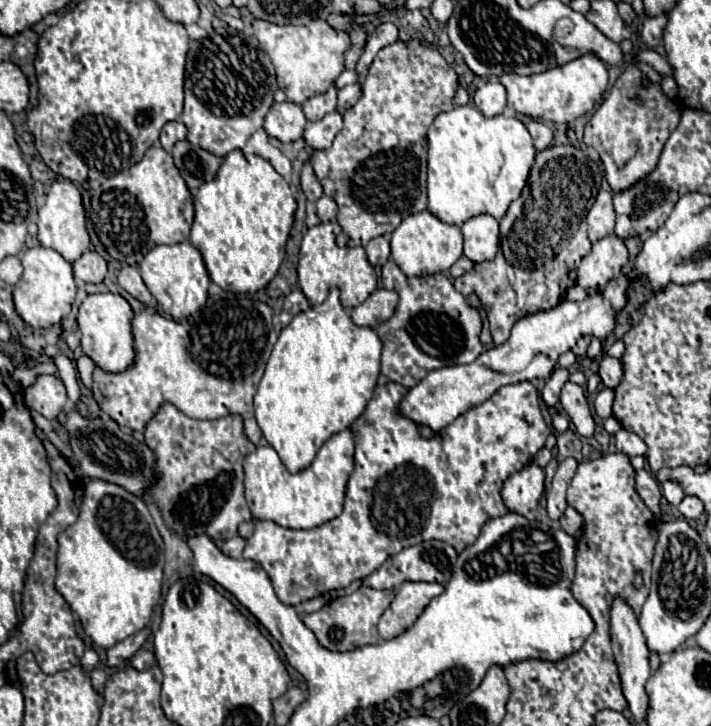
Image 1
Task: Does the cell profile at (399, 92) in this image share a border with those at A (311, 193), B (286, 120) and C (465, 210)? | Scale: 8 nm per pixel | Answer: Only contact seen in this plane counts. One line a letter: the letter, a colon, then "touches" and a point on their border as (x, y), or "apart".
A: touches (316, 177)
B: apart
C: touches (427, 154)

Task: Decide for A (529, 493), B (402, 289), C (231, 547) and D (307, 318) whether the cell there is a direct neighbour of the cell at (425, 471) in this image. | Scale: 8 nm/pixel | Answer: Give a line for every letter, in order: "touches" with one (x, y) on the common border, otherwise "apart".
A: touches (504, 481)
B: touches (399, 383)
C: touches (243, 548)
D: touches (364, 407)

